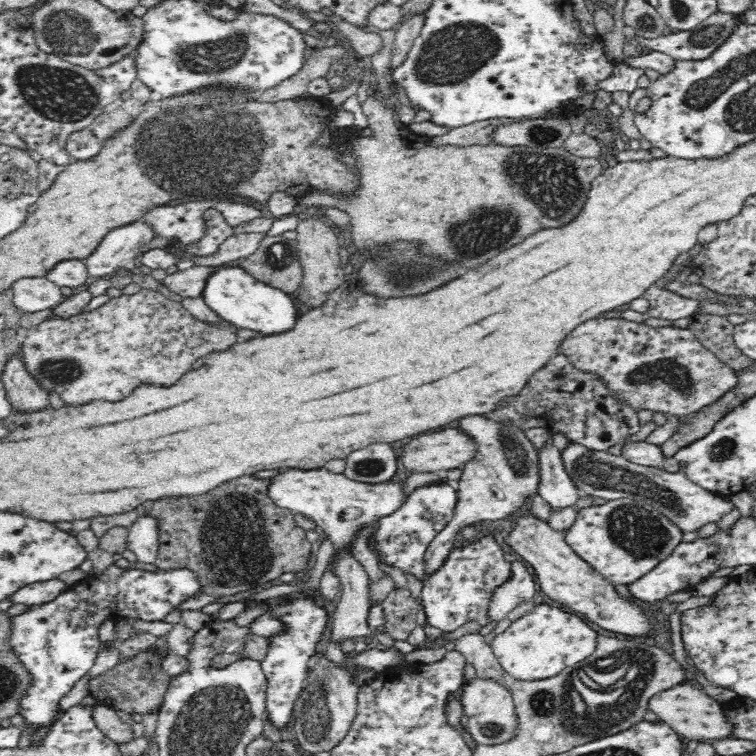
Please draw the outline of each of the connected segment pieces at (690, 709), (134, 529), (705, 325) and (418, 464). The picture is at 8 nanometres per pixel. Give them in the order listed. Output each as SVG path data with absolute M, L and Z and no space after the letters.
M682 682L658 693L649 700L648 709L656 714L658 720L671 726L684 740L704 740L712 746L718 741L735 738L736 726L730 720L723 704L718 704L705 691L691 684Z
M140 512L136 522L129 527L127 554L140 563L155 565L158 550L158 519Z
M710 313L706 316L696 316L690 318L687 328L694 332L706 349L712 351L716 358L731 369L739 372L755 367L755 361L736 346L733 339L736 325L727 317Z
M453 426L439 430L442 432L422 434L404 446L400 461L406 470L443 474L472 459L475 446L466 434Z

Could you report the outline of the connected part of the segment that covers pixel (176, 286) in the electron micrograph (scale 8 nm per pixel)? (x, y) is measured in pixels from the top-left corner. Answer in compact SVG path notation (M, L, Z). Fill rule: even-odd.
M195 265L167 275L162 283L183 299L200 298L203 296L208 277L218 269L218 266Z

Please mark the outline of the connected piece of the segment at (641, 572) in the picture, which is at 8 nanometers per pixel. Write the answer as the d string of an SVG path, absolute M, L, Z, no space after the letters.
M622 498L577 512L576 522L564 533L575 553L604 579L614 584L632 585L656 569L682 542L684 532L657 509Z

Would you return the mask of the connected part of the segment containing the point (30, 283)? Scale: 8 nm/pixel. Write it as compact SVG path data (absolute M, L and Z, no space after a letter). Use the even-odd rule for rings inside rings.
M47 277L21 278L14 282L11 289L12 304L22 313L53 309L66 298L60 287Z

